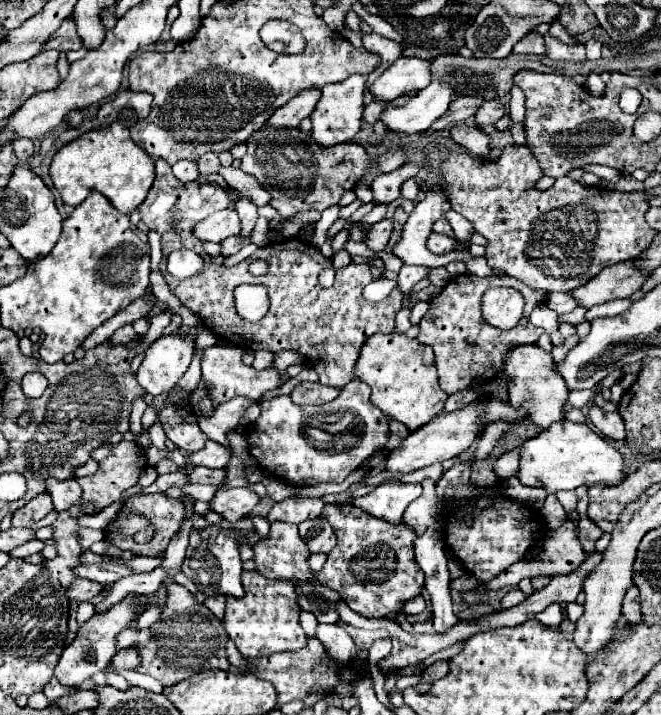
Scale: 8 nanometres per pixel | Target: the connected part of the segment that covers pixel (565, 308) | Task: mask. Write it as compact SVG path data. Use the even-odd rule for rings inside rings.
M548 294L546 306L552 308L556 314L568 314L576 308L576 302L572 302L568 294Z

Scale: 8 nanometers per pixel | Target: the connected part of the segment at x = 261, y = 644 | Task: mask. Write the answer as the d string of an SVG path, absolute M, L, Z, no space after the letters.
M250 570L242 572L242 586L246 590L246 596L232 600L232 604L226 604L224 616L224 628L234 640L240 654L244 658L260 658L274 652L294 652L304 648L308 636L298 622L300 608L296 604L296 592L292 584L284 584L280 580L264 580L264 576L260 576L256 570Z

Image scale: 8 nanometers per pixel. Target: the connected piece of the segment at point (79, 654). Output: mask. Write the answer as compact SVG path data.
M126 596L120 604L116 604L110 612L106 614L94 614L80 630L78 636L74 638L74 642L64 648L60 662L56 666L54 676L58 678L58 682L62 686L72 686L76 688L78 684L82 684L84 680L88 680L92 674L104 670L108 666L108 662L114 656L114 644L116 644L116 636L120 630L124 630L132 620L136 620L136 612L134 612L134 596Z

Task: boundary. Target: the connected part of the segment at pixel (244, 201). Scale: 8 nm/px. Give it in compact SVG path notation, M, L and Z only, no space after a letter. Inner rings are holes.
M240 196L240 200L236 202L236 212L238 212L240 224L242 224L240 236L248 238L248 236L252 234L252 228L254 228L254 224L256 224L256 220L258 220L258 210L256 210L256 206L254 206L248 198Z

